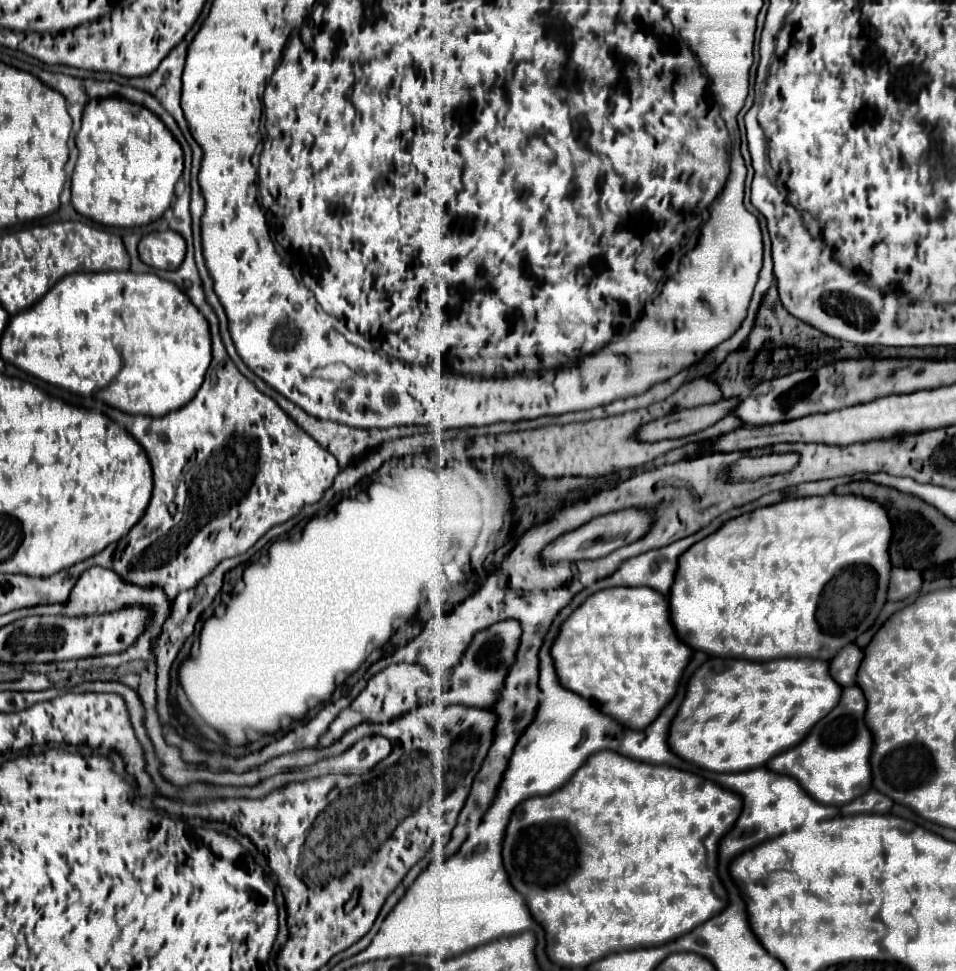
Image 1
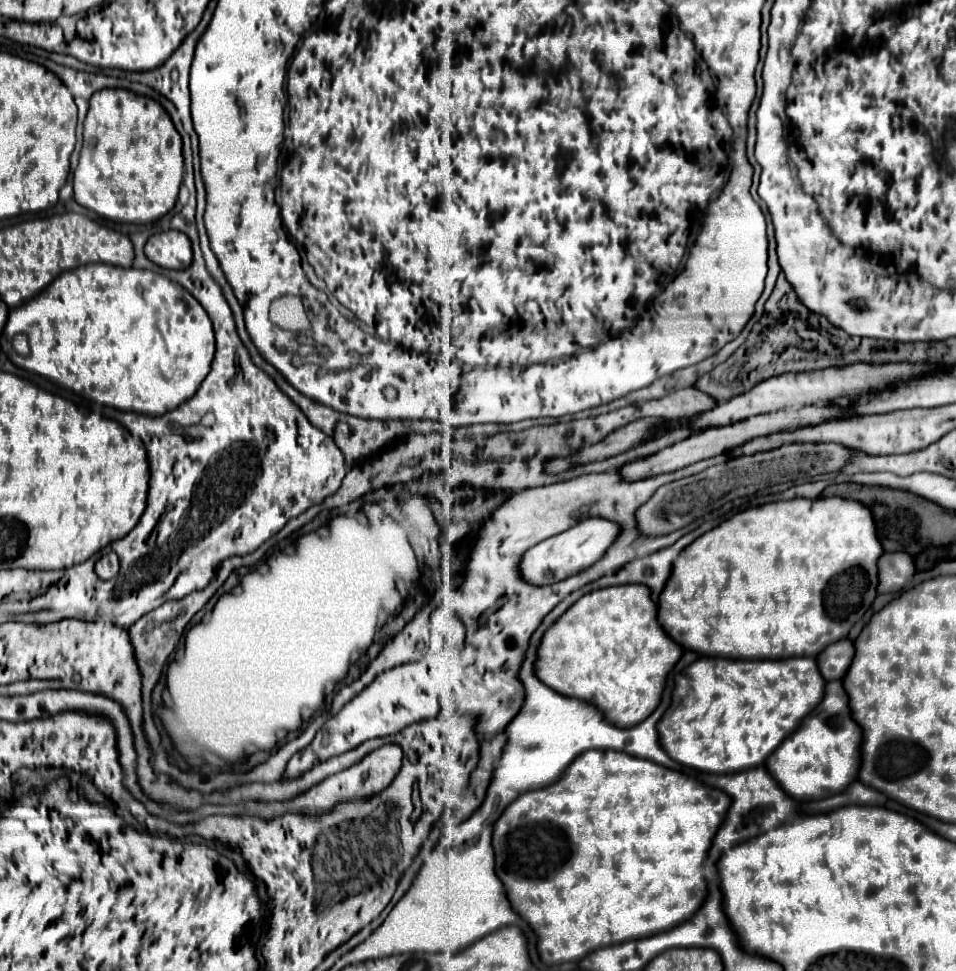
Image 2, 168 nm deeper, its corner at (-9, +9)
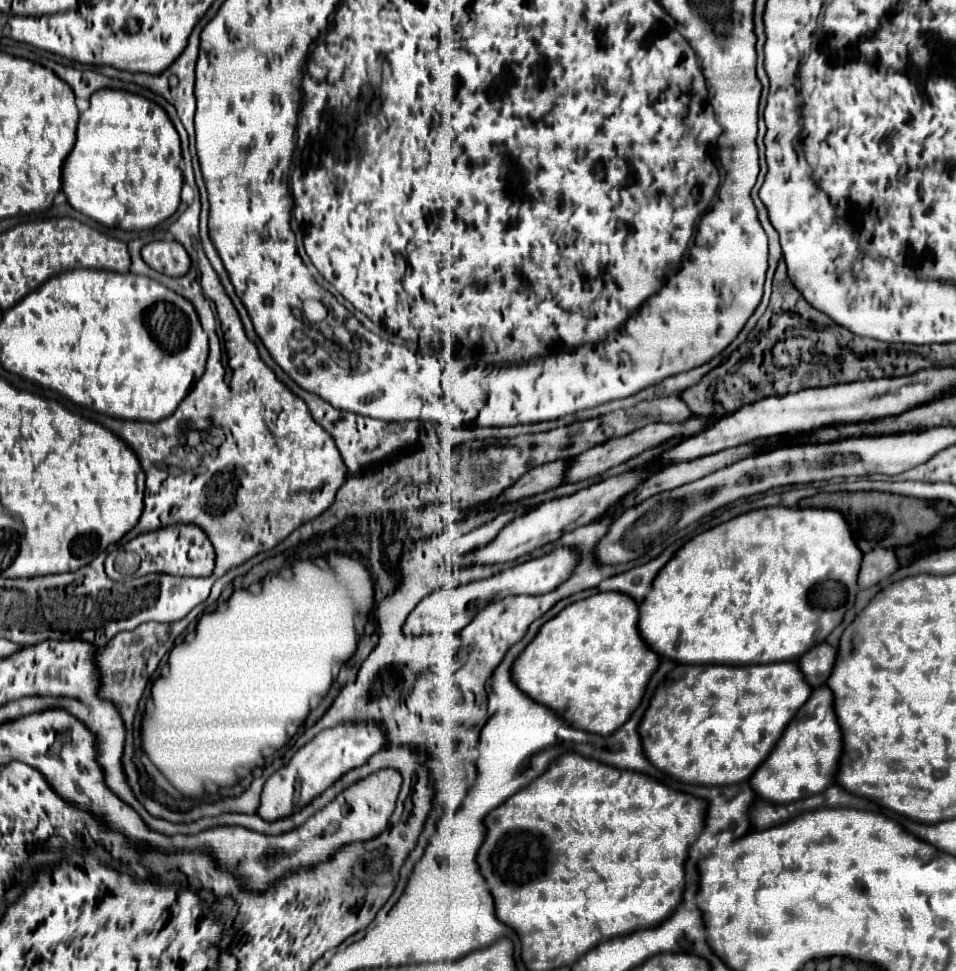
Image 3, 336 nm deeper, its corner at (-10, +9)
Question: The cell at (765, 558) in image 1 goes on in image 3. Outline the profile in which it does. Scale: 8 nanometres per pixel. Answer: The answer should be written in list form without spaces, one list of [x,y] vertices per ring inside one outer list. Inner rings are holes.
[[[766,507],[744,515],[738,515],[726,523],[720,523],[684,543],[674,557],[660,569],[652,581],[650,591],[638,605],[638,629],[642,641],[660,657],[666,657],[682,665],[766,665],[780,661],[798,661],[814,645],[824,643],[830,631],[840,625],[844,611],[850,609],[858,593],[858,563],[862,561],[862,551],[854,545],[846,519],[838,511],[822,509],[788,509],[788,507]]]

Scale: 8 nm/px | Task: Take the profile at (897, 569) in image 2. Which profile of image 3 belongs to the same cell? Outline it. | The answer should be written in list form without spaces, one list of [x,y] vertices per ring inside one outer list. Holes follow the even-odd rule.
[[[876,547],[862,557],[860,573],[858,573],[858,587],[868,589],[868,587],[880,583],[882,579],[888,579],[898,567],[900,565],[898,565],[898,559],[892,549]]]

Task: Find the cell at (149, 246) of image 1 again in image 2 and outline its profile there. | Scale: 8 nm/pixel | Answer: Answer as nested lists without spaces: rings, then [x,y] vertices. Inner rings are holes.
[[[175,229],[149,237],[145,255],[149,257],[149,261],[163,269],[185,269],[191,265],[193,259],[189,237]]]

